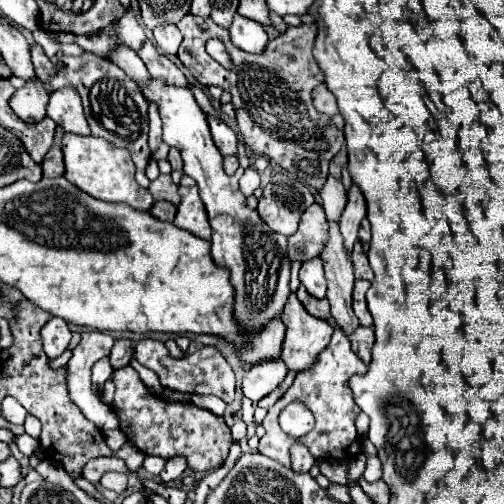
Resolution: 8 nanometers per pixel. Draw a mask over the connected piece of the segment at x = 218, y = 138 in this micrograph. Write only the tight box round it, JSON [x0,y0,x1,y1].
[208,116,238,156]

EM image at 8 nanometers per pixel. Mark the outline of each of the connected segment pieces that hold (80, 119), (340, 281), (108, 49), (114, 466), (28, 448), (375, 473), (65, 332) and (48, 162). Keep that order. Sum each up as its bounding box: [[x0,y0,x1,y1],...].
[[48,88,90,136],[320,222,360,334],[74,22,120,60],[82,458,128,484],[16,434,38,456],[363,456,382,482],[42,318,72,360],[42,146,64,178]]

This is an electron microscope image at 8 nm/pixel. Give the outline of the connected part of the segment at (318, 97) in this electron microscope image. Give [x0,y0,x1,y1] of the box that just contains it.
[312,84,338,116]

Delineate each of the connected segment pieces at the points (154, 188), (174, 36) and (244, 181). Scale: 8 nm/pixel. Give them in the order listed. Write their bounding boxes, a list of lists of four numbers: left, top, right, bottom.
[[150,174,180,204],[152,24,182,54],[239,167,259,196]]

